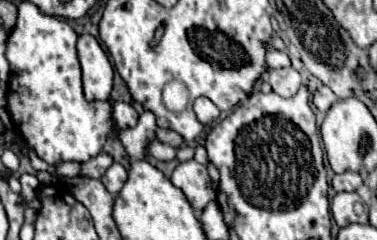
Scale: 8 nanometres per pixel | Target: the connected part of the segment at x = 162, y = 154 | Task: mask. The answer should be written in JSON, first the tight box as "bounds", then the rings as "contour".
{"bounds":[148,140,176,160],"contour":[[[154,140],[152,144],[148,144],[148,154],[152,154],[156,160],[172,160],[176,156],[176,148]]]}

